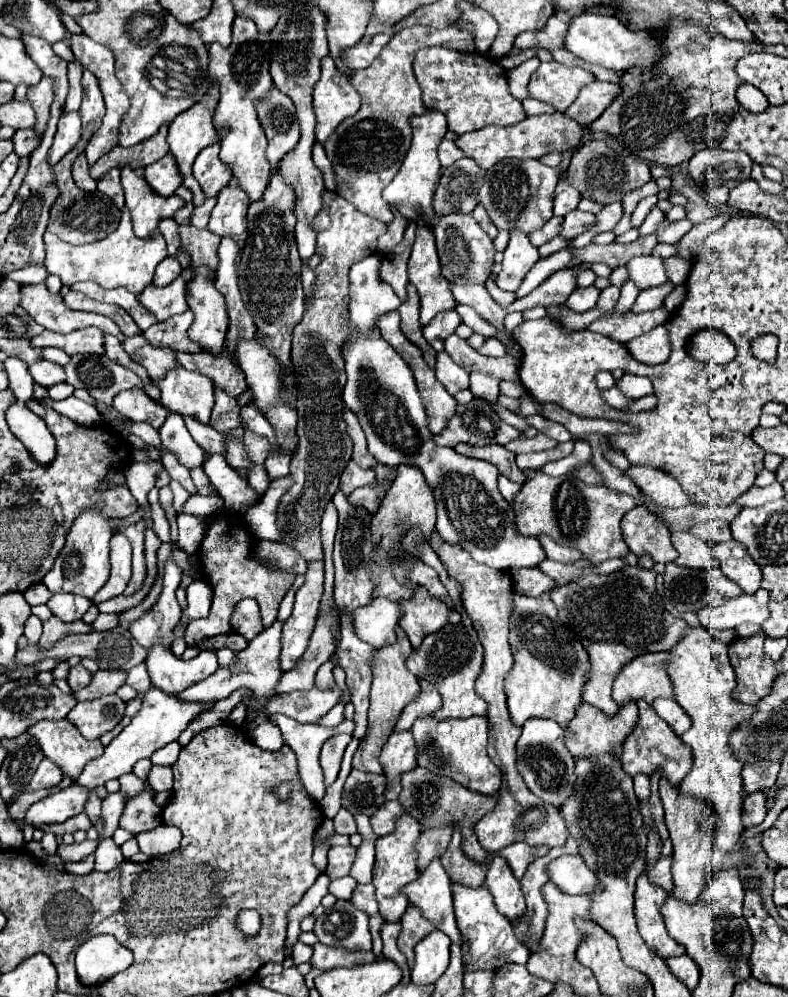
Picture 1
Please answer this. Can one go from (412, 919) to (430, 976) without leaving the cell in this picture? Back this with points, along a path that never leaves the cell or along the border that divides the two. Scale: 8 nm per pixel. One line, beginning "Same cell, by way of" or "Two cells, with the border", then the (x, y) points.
Two cells, with the border (410, 970), (412, 970), (415, 962), (414, 950), (416, 944), (435, 931), (436, 928)

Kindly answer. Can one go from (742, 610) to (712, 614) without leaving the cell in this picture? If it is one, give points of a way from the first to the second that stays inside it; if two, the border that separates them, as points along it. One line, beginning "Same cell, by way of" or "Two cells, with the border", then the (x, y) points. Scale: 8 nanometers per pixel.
Same cell, by way of (727, 609)

